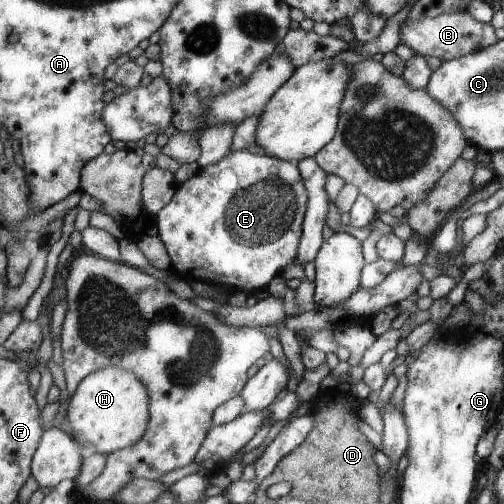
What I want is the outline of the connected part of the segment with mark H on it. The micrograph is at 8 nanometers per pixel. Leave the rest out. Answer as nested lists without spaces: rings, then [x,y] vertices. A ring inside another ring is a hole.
[[[112,365],[93,372],[80,384],[68,409],[68,419],[74,436],[61,427],[46,428],[43,442],[35,454],[33,476],[42,488],[60,486],[66,478],[73,481],[82,474],[87,453],[112,454],[133,447],[143,438],[150,422],[150,392],[147,385],[130,369]]]

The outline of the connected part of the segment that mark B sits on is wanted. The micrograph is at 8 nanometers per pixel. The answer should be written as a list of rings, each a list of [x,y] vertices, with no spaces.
[[[466,10],[443,13],[417,21],[410,21],[407,18],[400,25],[400,42],[412,47],[416,53],[424,55],[426,58],[435,57],[444,62],[494,44],[496,34],[494,34],[494,27],[490,23],[481,23],[472,18],[472,15]]]

